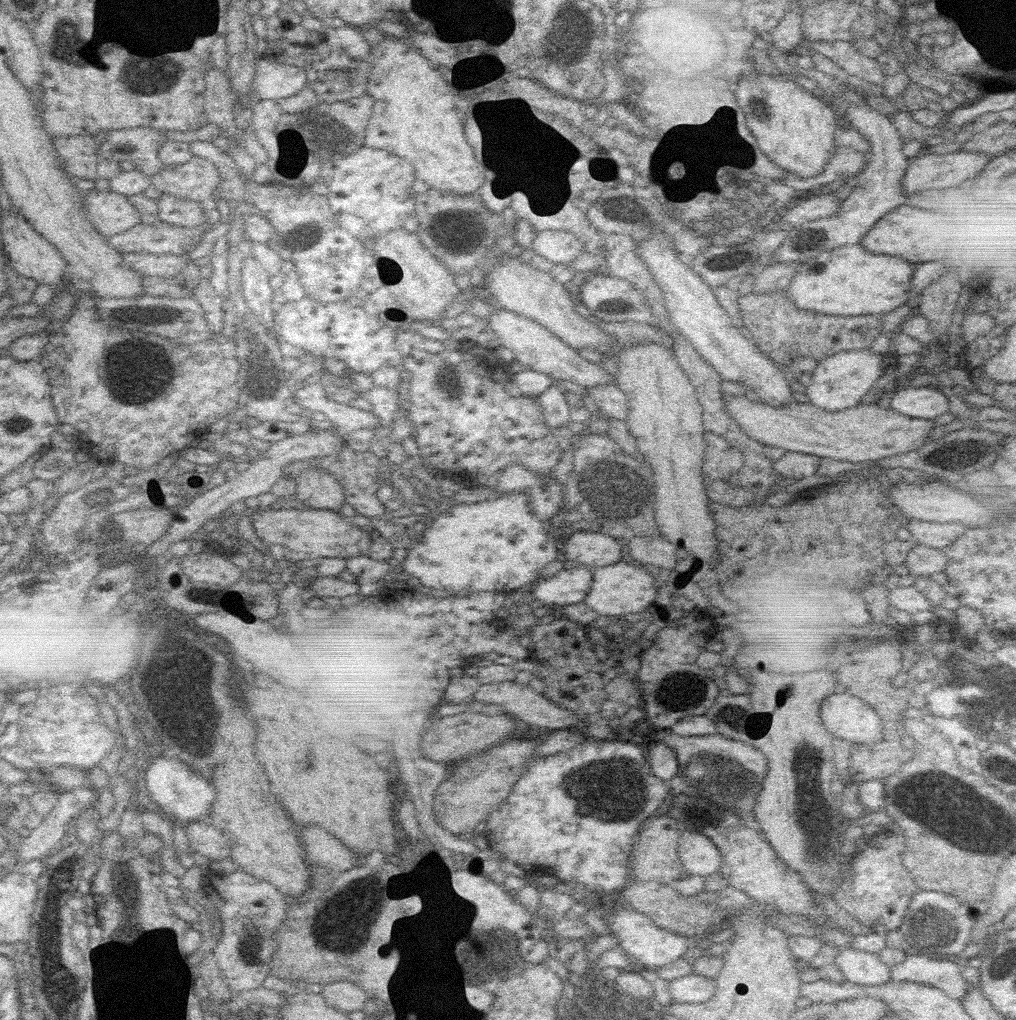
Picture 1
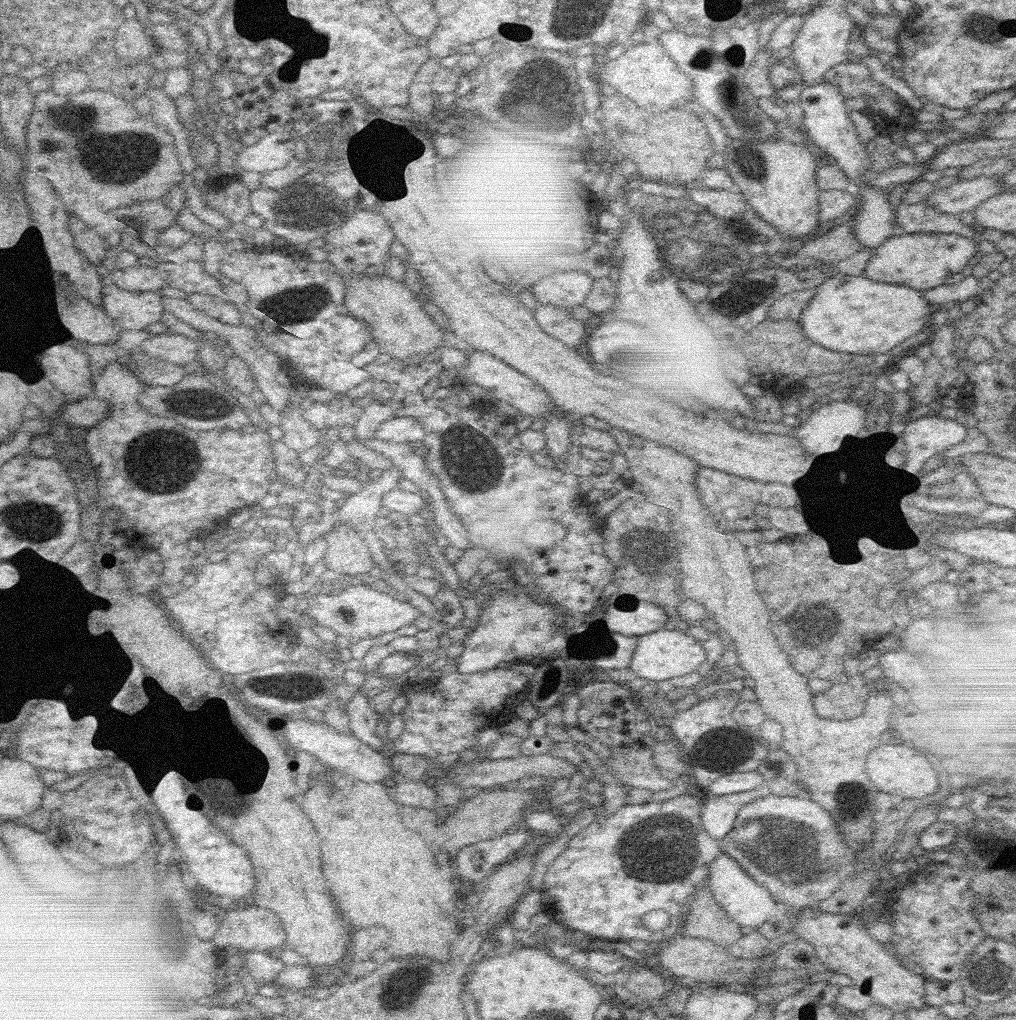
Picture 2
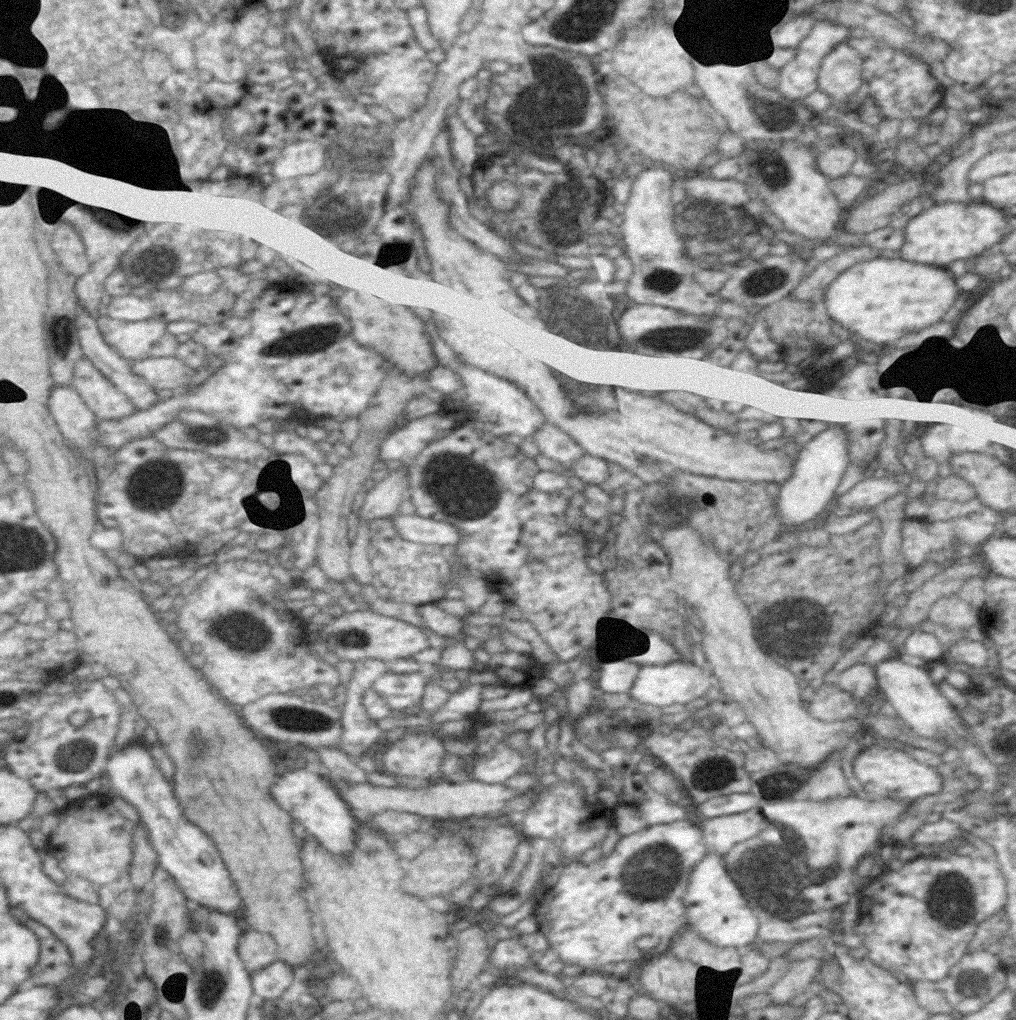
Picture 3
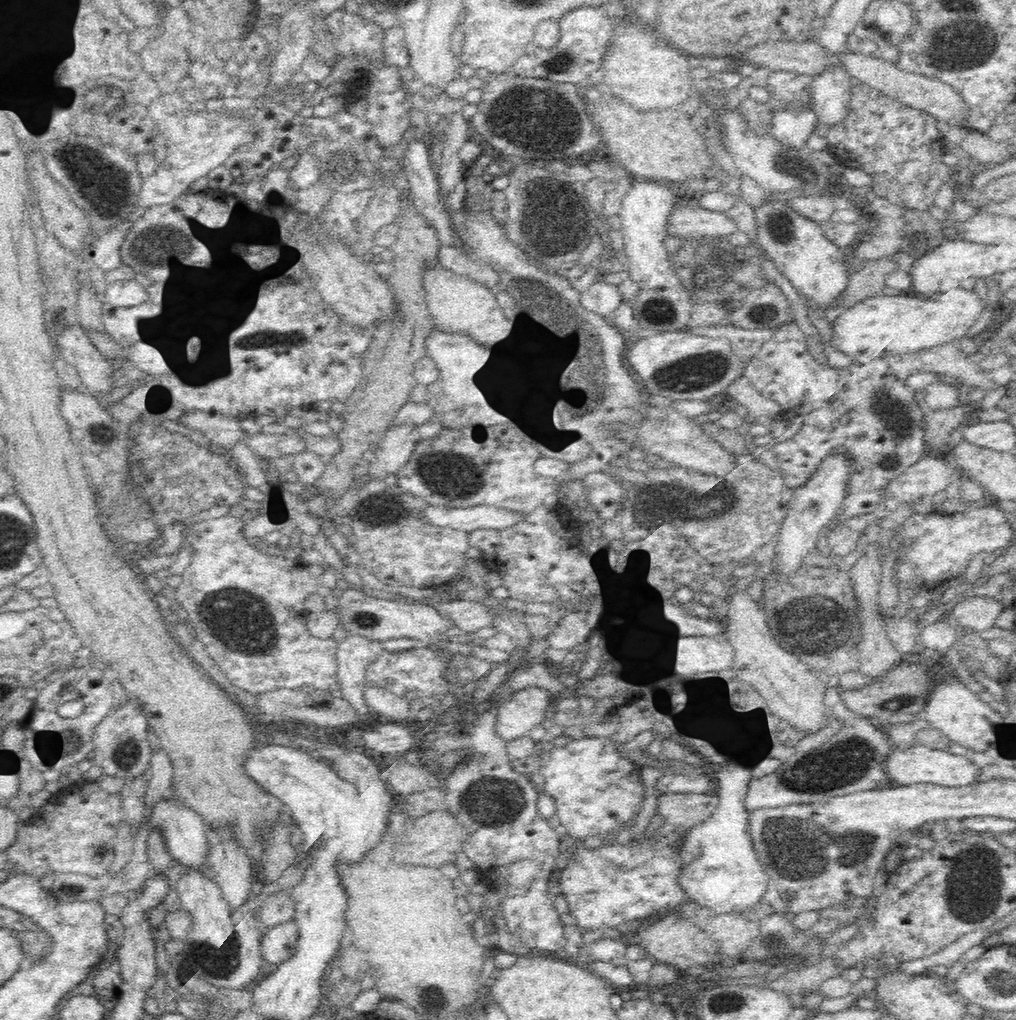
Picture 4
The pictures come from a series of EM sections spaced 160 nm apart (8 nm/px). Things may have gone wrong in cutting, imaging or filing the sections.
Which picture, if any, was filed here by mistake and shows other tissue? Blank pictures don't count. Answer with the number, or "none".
none

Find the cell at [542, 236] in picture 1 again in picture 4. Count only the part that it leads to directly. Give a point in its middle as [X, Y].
[603, 299]

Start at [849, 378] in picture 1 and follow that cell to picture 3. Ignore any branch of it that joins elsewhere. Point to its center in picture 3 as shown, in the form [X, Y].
[803, 497]

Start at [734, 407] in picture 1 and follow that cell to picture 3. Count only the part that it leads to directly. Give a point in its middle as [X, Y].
[475, 288]

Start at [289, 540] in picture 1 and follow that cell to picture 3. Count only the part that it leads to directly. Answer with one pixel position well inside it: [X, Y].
[355, 636]

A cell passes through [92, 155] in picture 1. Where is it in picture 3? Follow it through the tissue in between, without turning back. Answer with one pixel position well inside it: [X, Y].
[68, 243]

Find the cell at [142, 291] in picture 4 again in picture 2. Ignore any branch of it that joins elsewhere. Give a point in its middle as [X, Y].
[138, 279]

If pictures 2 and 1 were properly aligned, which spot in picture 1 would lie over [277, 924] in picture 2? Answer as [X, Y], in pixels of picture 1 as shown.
[226, 842]

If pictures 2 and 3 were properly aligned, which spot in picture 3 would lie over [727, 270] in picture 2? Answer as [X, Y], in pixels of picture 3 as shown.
[737, 254]

